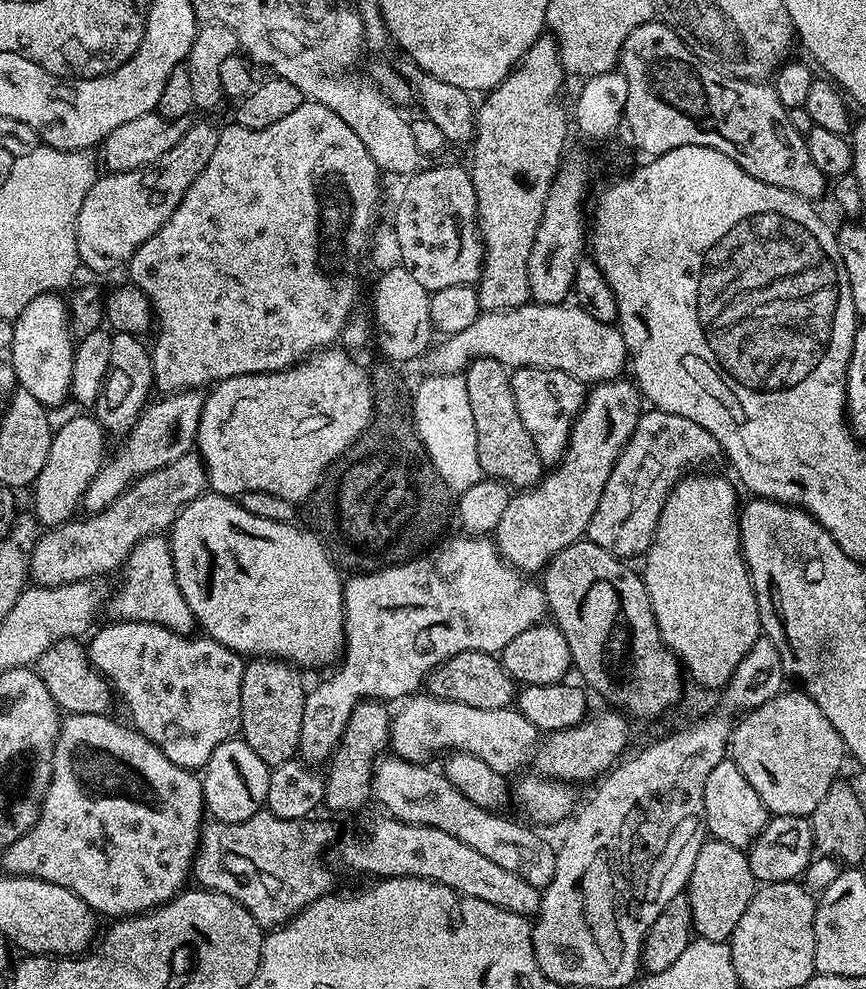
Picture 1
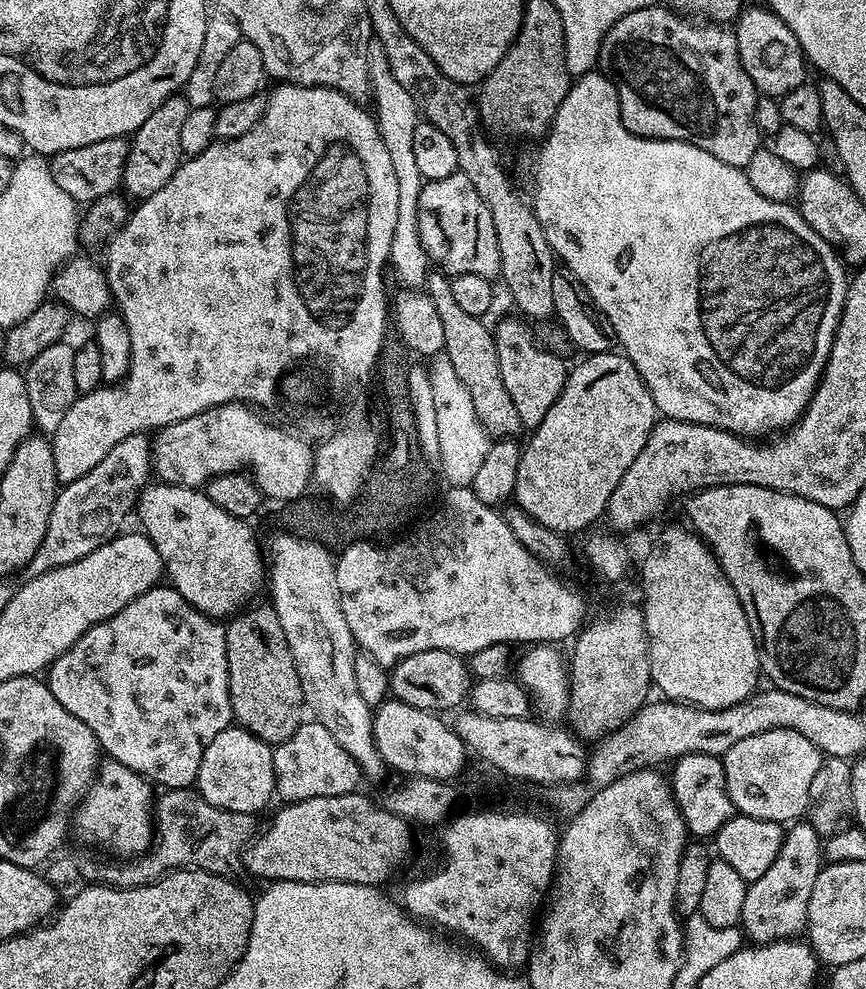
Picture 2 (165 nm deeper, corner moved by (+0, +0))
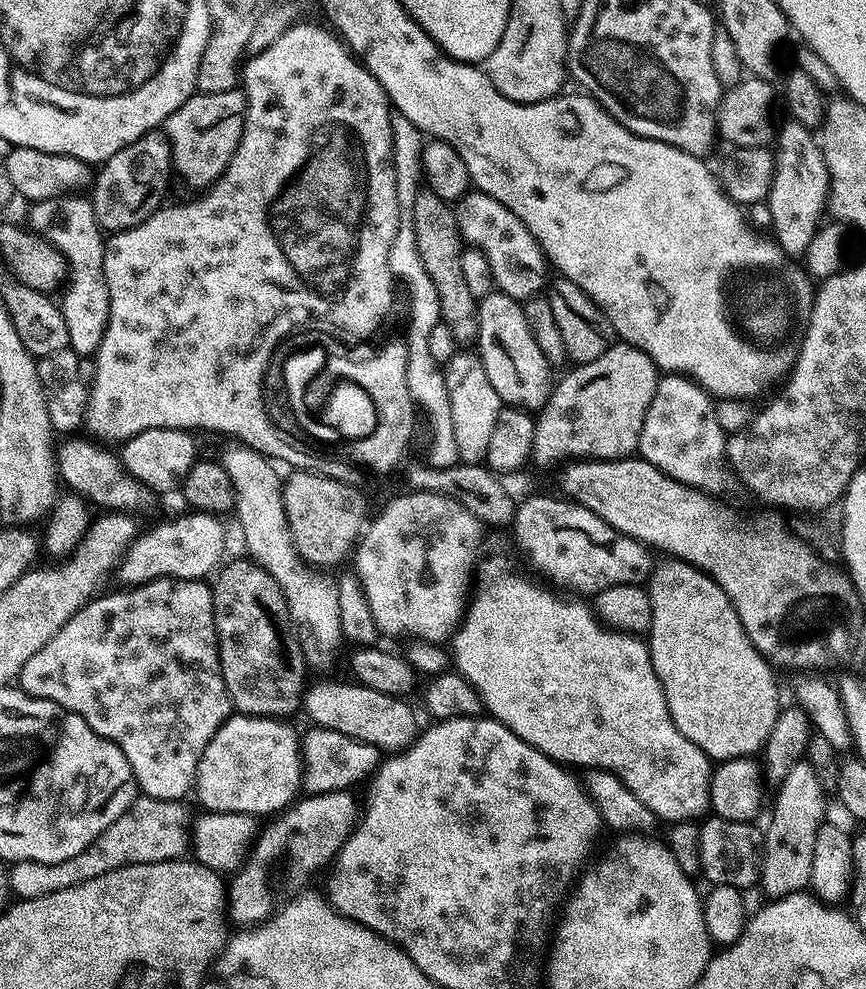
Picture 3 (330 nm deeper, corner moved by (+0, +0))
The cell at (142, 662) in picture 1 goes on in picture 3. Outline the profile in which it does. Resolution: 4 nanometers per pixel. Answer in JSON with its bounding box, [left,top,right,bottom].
[18,579,234,801]

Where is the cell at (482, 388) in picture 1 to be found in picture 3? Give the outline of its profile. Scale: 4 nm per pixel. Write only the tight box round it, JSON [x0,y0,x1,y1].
[414,190,480,345]

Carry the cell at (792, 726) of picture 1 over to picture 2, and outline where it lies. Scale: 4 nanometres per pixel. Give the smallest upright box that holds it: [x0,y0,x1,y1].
[722,730,822,825]

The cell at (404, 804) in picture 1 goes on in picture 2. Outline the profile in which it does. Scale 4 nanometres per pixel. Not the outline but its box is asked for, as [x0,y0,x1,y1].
[266,534,385,772]

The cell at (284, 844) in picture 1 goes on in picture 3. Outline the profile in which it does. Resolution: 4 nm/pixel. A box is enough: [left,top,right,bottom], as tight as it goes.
[7,795,190,900]

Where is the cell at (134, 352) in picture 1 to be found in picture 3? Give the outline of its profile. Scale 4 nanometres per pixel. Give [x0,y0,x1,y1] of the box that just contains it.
[27,194,110,358]

